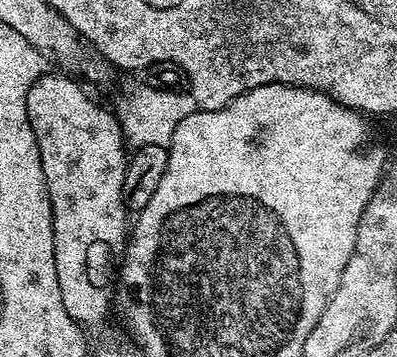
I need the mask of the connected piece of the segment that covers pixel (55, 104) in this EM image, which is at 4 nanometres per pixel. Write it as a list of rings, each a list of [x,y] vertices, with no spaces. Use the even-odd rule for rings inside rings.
[[[52,71],[46,72],[38,77],[37,82],[27,91],[27,115],[31,127],[37,136],[37,146],[39,147],[39,159],[43,167],[43,175],[47,183],[49,198],[53,204],[53,246],[55,247],[55,275],[59,279],[59,291],[63,295],[63,307],[67,307],[67,313],[77,320],[78,325],[88,327],[88,325],[101,325],[109,317],[109,293],[105,290],[105,269],[114,268],[115,257],[109,253],[124,250],[127,244],[127,210],[123,199],[123,179],[125,178],[125,163],[127,160],[127,142],[121,132],[120,122],[112,112],[109,113],[101,105],[96,105],[91,98],[85,94],[86,86],[80,80],[72,76],[60,77]]]

